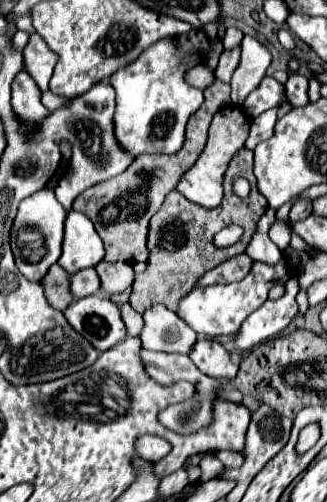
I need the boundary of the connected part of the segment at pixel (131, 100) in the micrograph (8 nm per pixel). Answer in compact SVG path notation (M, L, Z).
M193 28L181 36L169 36L153 46L145 48L141 56L117 70L111 76L111 84L117 92L117 110L115 110L115 136L119 144L139 154L175 154L185 140L185 124L193 112L203 104L203 90L193 88L185 82L185 74L191 70L189 56L197 53L203 63L211 44L203 30Z

